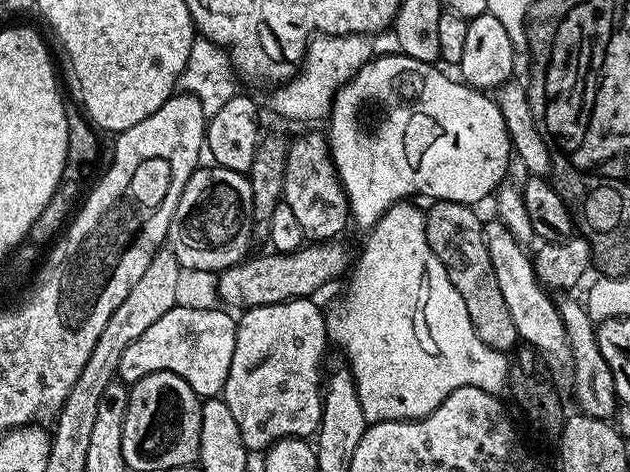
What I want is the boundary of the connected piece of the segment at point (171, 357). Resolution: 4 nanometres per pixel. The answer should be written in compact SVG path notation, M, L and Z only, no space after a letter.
M172 306L166 314L159 316L159 320L155 320L155 324L151 324L151 328L147 328L147 332L143 332L143 336L139 336L139 340L135 340L135 344L128 346L127 352L123 352L117 378L126 384L132 384L151 372L175 372L175 376L191 384L198 398L206 400L218 397L224 391L227 372L231 372L231 356L235 356L236 335L237 318L228 309L204 310Z

